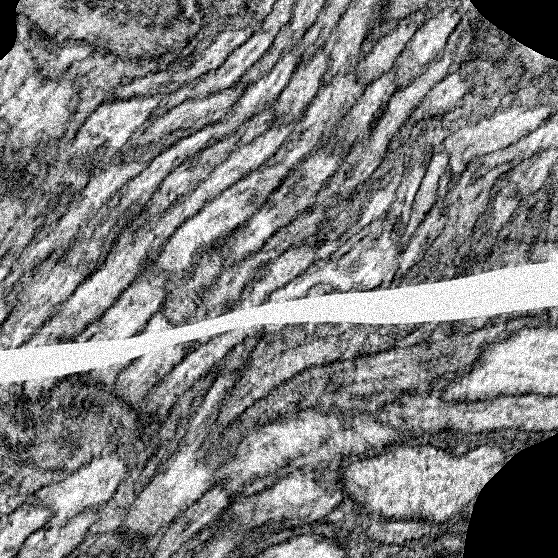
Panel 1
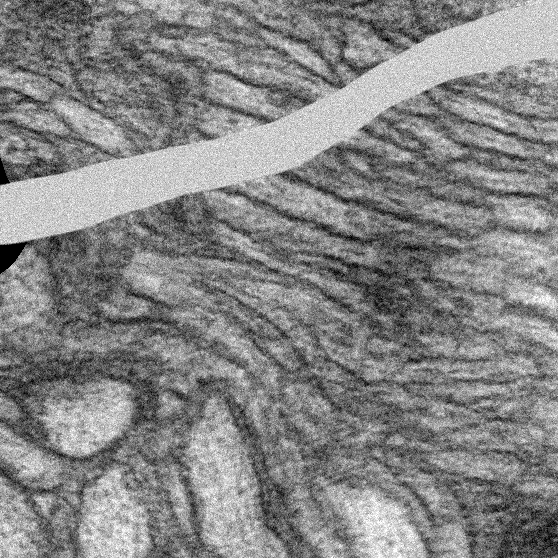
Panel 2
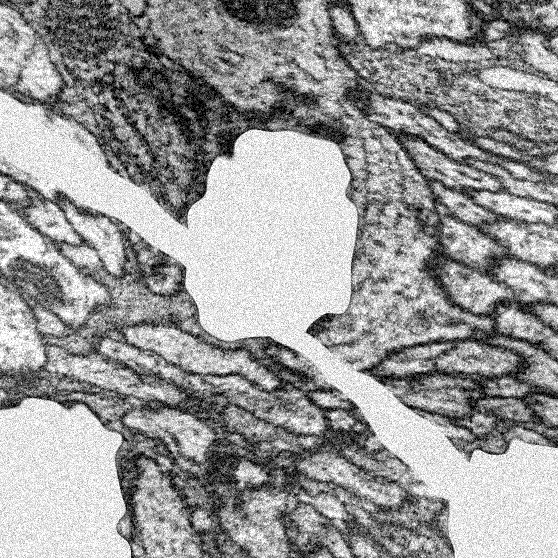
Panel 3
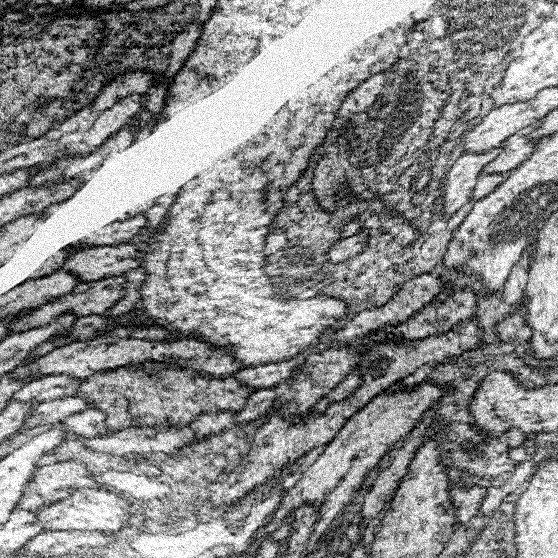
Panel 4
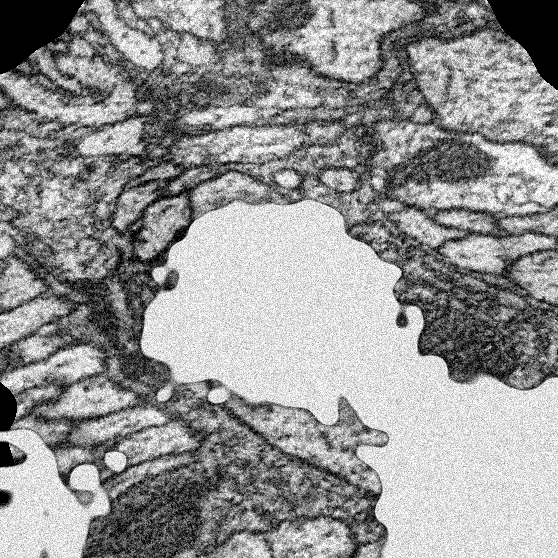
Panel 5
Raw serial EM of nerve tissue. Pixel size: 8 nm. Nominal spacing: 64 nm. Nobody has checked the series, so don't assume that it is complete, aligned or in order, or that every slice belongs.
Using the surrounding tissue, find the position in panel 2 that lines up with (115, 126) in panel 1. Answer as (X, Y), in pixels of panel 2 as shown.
(357, 44)

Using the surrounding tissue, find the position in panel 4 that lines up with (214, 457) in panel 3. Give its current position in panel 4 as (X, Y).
(374, 426)

